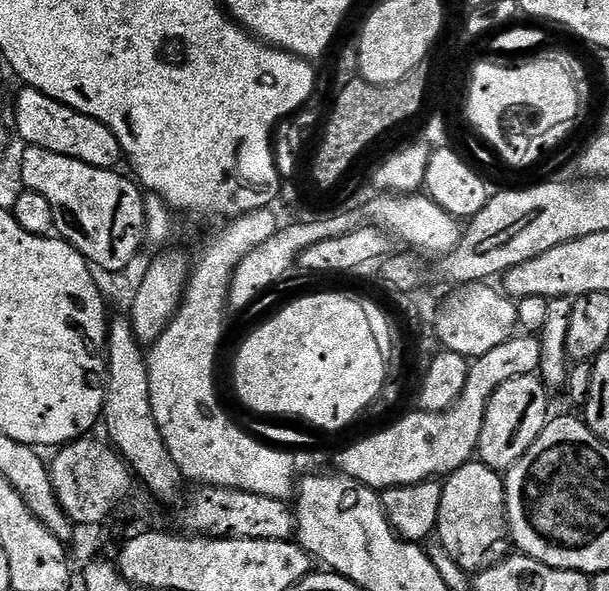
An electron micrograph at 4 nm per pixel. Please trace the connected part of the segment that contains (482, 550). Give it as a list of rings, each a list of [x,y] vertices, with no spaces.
[[[472,460],[446,475],[441,492],[437,542],[453,556],[460,568],[468,572],[489,568],[512,553],[513,543],[507,528],[507,487],[500,471]]]

